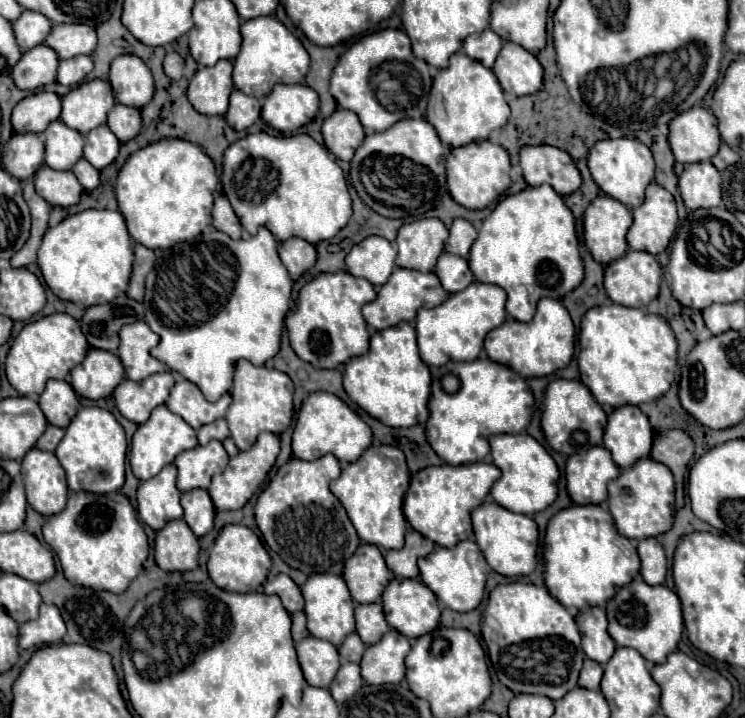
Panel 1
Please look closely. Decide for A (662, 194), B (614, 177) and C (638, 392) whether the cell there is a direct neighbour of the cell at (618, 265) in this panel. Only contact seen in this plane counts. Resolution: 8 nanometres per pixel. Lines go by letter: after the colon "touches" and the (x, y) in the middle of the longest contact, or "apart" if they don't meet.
A: touches (642, 250)
B: apart
C: touches (628, 305)

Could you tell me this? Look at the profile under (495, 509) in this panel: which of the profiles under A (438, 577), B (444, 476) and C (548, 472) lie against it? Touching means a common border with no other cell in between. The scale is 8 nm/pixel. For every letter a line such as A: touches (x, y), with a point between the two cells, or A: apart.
A: touches (482, 553)
B: touches (471, 517)
C: touches (509, 508)

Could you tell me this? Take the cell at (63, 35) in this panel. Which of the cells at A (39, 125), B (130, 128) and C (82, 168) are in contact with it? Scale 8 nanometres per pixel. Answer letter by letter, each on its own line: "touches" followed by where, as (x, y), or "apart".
A: apart
B: apart
C: apart

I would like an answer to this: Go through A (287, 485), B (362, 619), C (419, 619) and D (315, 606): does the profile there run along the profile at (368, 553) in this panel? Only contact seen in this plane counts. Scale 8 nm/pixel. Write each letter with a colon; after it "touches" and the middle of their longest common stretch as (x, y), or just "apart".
A: touches (350, 557)
B: touches (367, 603)
C: touches (384, 589)
D: touches (348, 588)

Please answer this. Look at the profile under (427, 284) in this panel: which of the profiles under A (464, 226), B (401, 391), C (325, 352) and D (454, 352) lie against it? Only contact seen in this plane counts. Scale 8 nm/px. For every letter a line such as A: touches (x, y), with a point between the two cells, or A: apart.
A: apart
B: touches (392, 325)
C: touches (363, 305)
D: touches (430, 307)

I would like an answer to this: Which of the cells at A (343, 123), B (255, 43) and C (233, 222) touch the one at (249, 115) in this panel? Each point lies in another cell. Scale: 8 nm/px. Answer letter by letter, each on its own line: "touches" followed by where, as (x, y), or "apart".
A: apart
B: touches (248, 93)
C: apart

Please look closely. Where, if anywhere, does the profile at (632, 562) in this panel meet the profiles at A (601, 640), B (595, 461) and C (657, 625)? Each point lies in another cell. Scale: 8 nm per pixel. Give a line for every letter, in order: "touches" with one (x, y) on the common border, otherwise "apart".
A: touches (591, 605)
B: touches (588, 503)
C: touches (619, 588)

